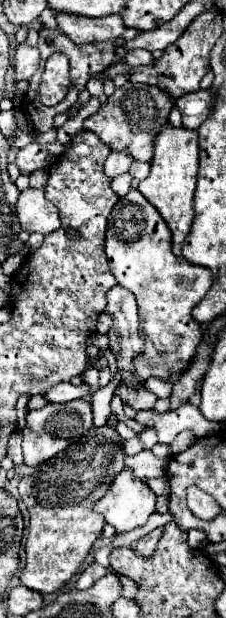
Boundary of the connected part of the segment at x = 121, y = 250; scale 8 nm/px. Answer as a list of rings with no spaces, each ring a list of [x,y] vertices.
[[[134,188],[112,208],[106,230],[106,256],[118,284],[128,288],[138,302],[144,352],[140,358],[134,358],[134,374],[140,380],[180,374],[202,338],[202,330],[190,312],[210,290],[210,270],[194,266],[182,256],[174,256],[172,234],[164,218],[160,218],[158,210]]]

